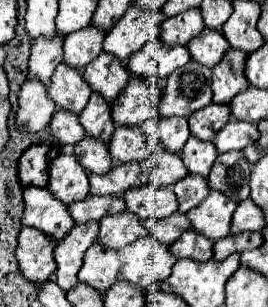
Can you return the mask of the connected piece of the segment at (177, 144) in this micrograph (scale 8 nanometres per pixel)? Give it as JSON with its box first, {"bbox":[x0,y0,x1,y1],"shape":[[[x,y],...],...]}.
{"bbox":[157,117,189,153],"shape":[[[159,117],[157,127],[159,127],[159,135],[161,135],[161,141],[163,141],[165,149],[173,151],[173,153],[179,153],[185,145],[187,137],[189,137],[187,119],[185,117],[173,117],[173,119]]]}

